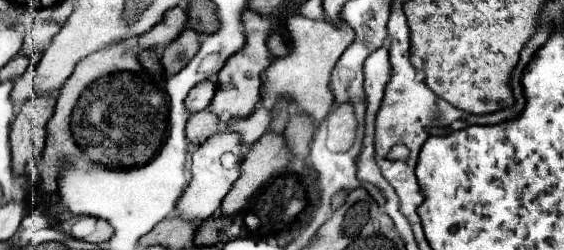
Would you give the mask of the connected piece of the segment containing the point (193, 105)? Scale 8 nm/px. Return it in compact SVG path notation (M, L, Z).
M203 81L199 83L195 89L189 91L187 99L185 99L185 107L189 113L197 113L197 111L203 111L211 99L213 99L213 93L215 93L215 83L213 81Z

